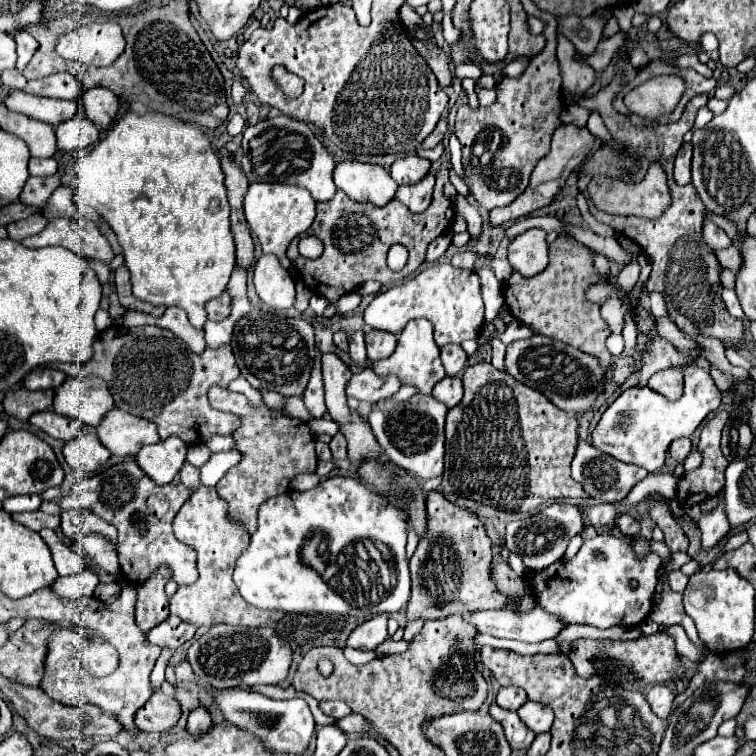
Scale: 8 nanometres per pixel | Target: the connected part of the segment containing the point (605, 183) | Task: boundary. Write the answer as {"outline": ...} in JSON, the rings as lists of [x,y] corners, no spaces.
{"outline":[[[651,162],[647,176],[643,178],[641,184],[637,186],[621,186],[619,178],[609,178],[609,176],[595,176],[589,182],[589,196],[593,204],[607,212],[607,214],[621,214],[621,216],[637,216],[637,218],[659,218],[665,214],[665,210],[671,206],[671,194],[667,186],[667,172],[659,162]]]}

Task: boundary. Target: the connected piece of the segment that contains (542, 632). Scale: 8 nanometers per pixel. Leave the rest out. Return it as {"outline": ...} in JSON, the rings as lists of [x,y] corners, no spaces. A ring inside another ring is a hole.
{"outline":[[[539,606],[525,614],[511,614],[509,610],[477,610],[463,618],[481,634],[521,642],[543,642],[547,638],[555,638],[563,628],[557,626],[557,622],[553,622],[553,618],[549,618],[549,614],[545,614]]]}

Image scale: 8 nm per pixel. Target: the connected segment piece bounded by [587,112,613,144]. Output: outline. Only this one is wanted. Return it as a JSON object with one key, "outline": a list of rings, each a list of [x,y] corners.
{"outline":[[[591,112],[589,122],[587,122],[587,128],[589,128],[589,132],[593,132],[597,138],[601,138],[603,144],[613,144],[613,142],[611,142],[611,134],[605,130],[605,124],[603,124],[603,120],[601,120],[601,116],[599,116],[597,112]]]}

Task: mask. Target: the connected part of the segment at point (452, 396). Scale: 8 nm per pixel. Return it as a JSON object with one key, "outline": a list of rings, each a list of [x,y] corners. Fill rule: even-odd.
{"outline":[[[445,376],[443,380],[439,380],[435,384],[435,390],[433,390],[433,398],[437,398],[439,402],[443,402],[447,408],[453,408],[461,402],[463,398],[463,382],[461,378],[457,376]]]}

